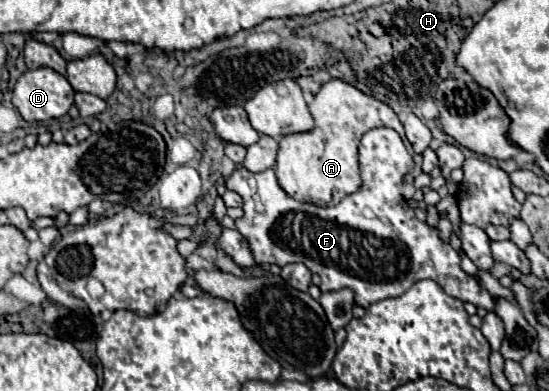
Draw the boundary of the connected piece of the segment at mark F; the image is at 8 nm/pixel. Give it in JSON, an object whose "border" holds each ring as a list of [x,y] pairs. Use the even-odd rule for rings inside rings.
{"border":[[[385,127],[367,131],[359,143],[359,167],[361,167],[363,187],[357,193],[347,195],[339,205],[325,207],[325,209],[315,207],[311,203],[301,203],[291,195],[287,195],[279,187],[273,169],[267,169],[263,173],[251,173],[245,167],[237,167],[227,179],[227,189],[239,193],[243,199],[245,215],[237,219],[235,225],[237,225],[237,231],[249,241],[255,261],[279,265],[279,267],[285,267],[289,263],[303,263],[305,267],[309,267],[311,273],[317,273],[321,277],[321,285],[319,285],[321,293],[349,287],[355,293],[355,305],[363,309],[367,309],[371,303],[403,295],[413,283],[421,279],[431,279],[447,295],[457,297],[465,303],[473,303],[475,307],[485,307],[487,311],[493,311],[495,299],[489,295],[489,291],[483,285],[477,283],[475,277],[467,275],[459,267],[457,251],[449,243],[443,243],[439,239],[437,229],[431,229],[427,223],[421,223],[415,217],[415,207],[403,203],[407,199],[403,193],[403,175],[413,171],[415,165],[401,137],[393,129],[385,129]]]}

